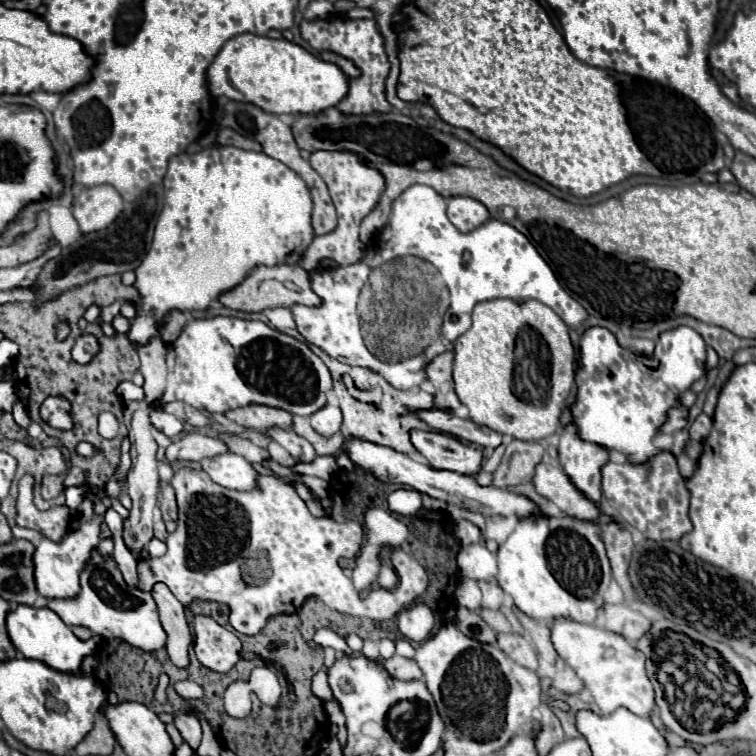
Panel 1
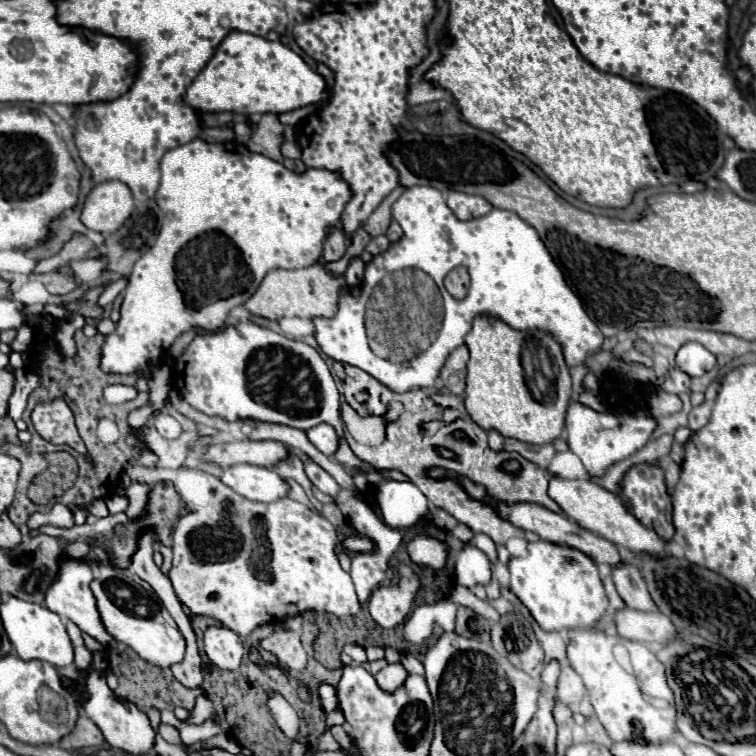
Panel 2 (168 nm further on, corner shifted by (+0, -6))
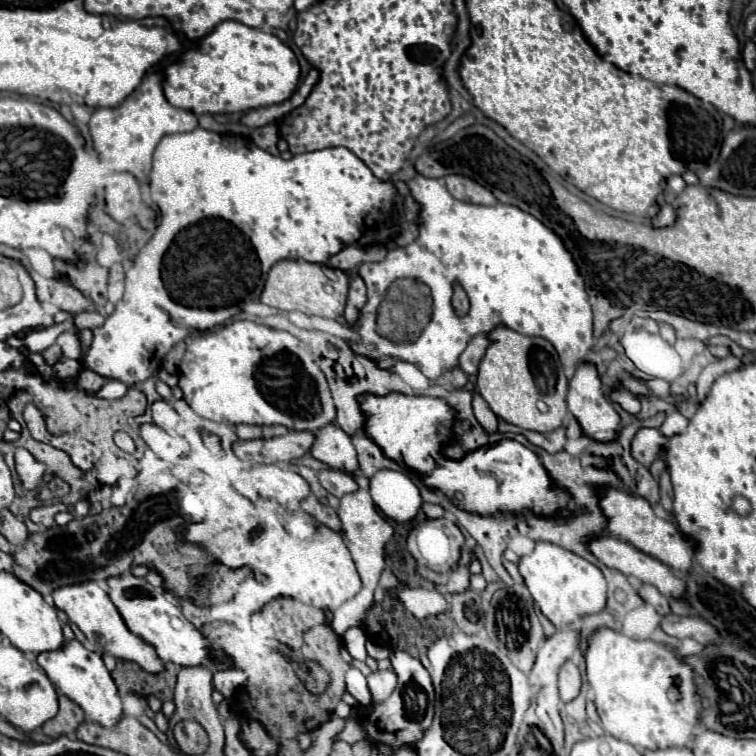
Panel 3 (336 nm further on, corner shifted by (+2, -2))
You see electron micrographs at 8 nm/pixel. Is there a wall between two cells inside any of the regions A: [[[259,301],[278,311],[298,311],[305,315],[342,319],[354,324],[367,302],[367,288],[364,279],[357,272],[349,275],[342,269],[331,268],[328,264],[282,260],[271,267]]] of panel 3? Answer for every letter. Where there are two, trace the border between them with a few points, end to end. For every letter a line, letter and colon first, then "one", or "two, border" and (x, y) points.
A: two, border (351, 275), (348, 278), (348, 290), (342, 318)

